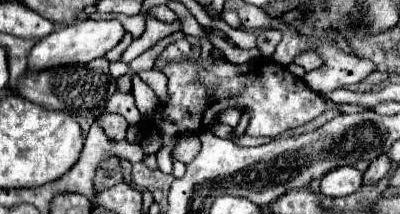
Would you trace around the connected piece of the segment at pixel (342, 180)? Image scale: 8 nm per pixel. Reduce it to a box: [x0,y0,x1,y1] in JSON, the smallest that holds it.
[319,167,361,197]

